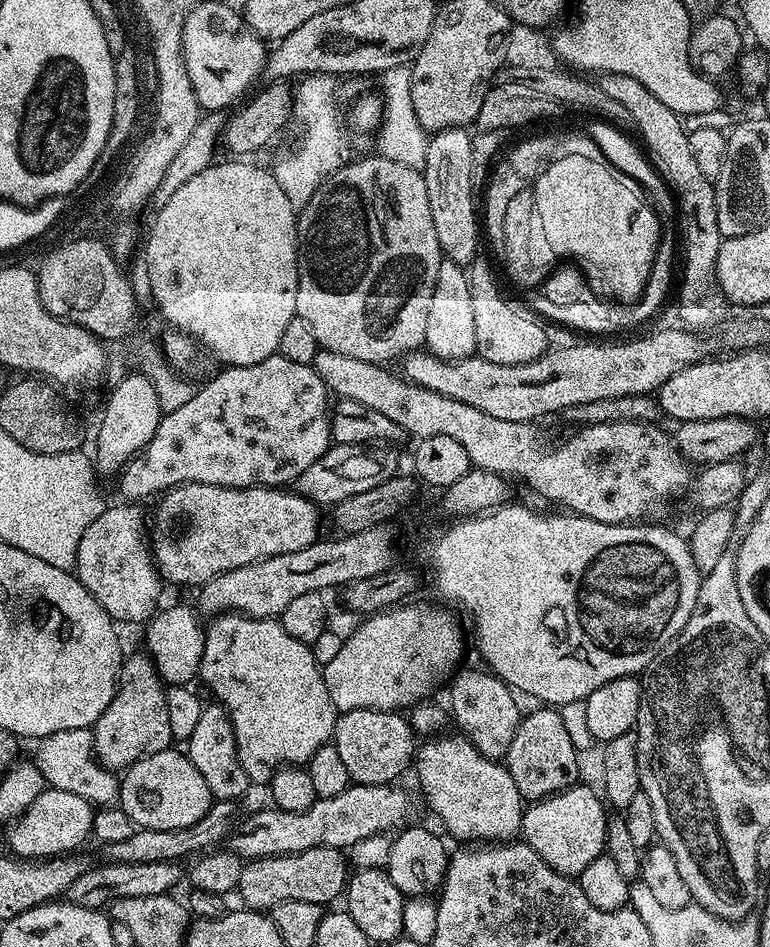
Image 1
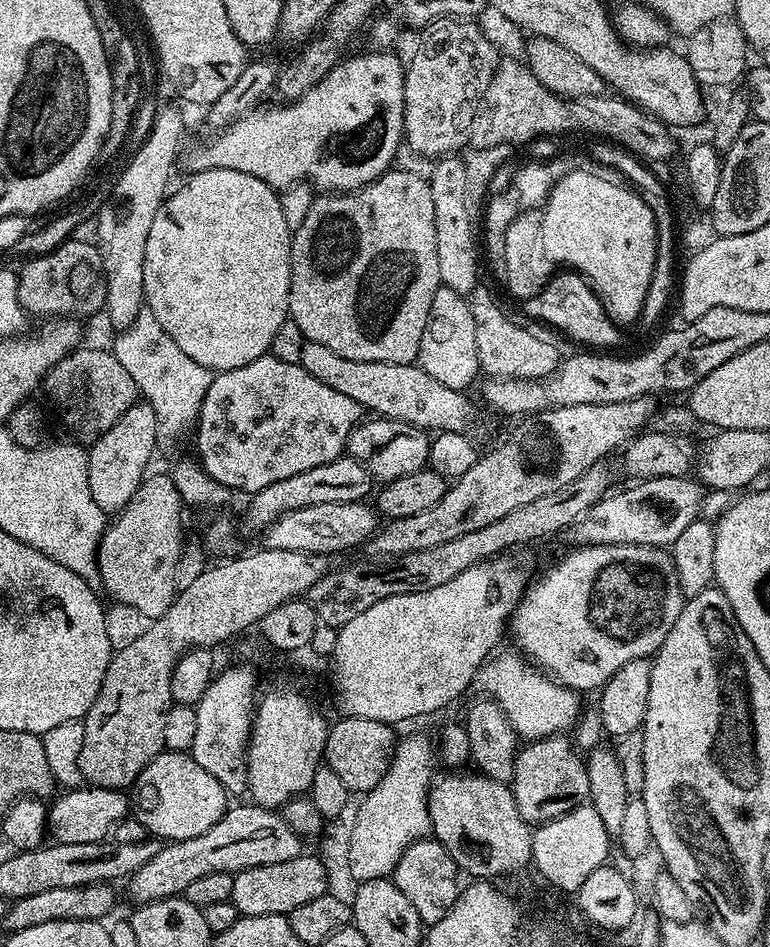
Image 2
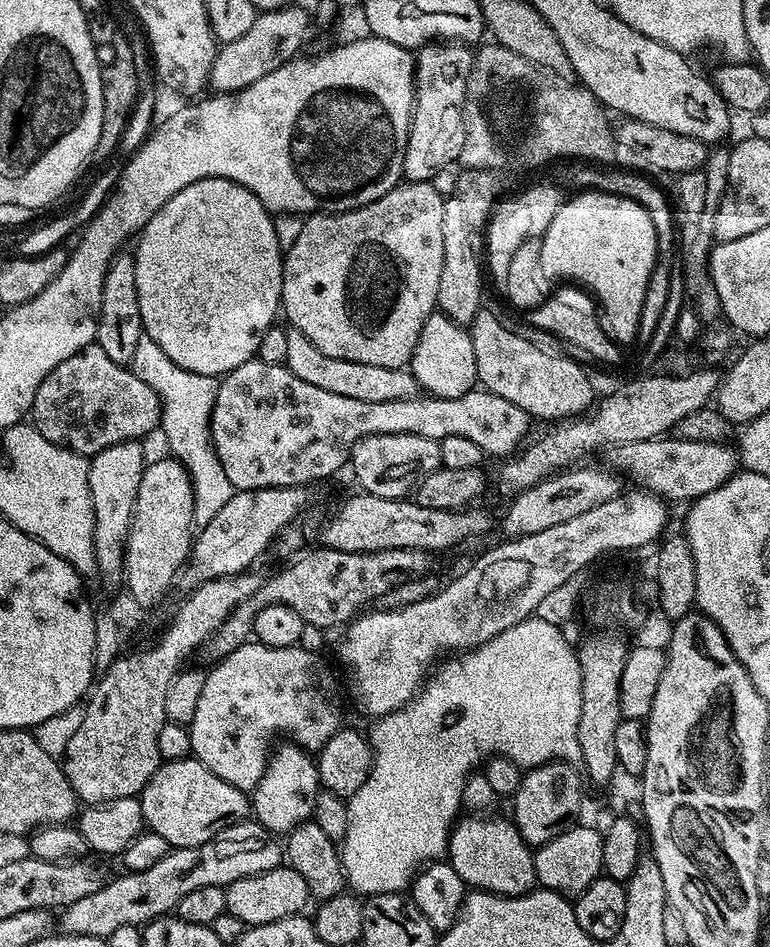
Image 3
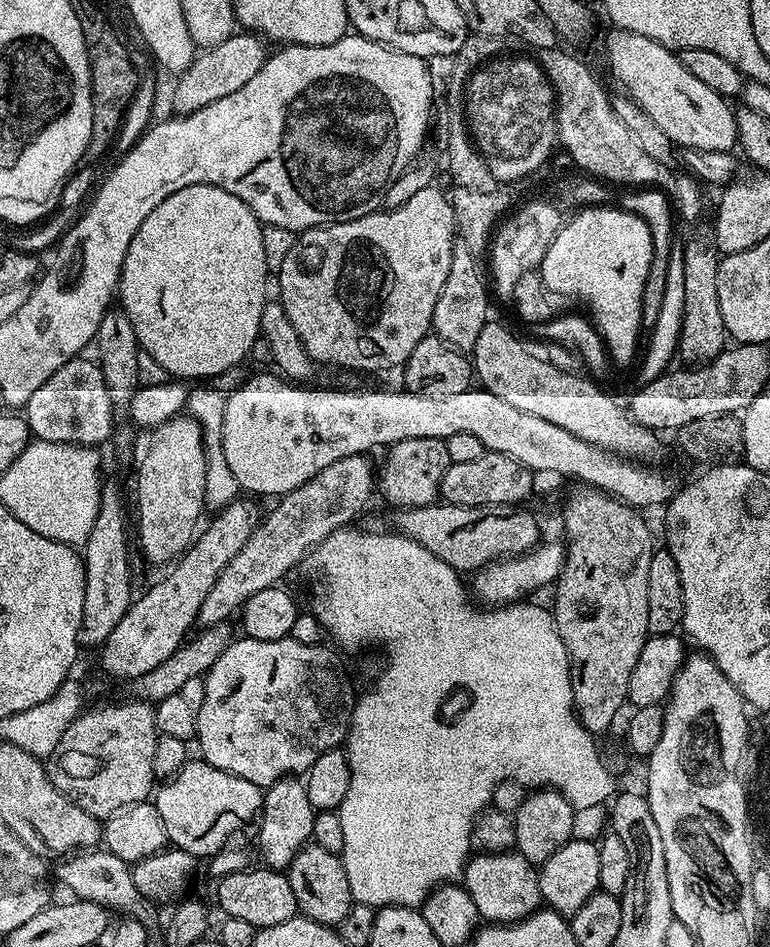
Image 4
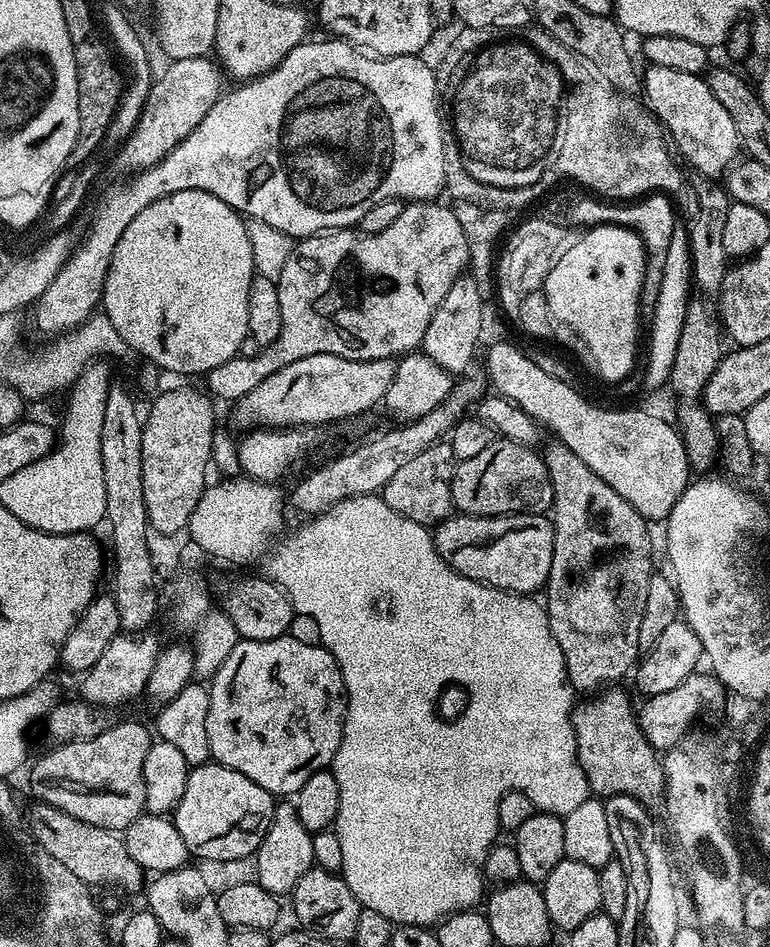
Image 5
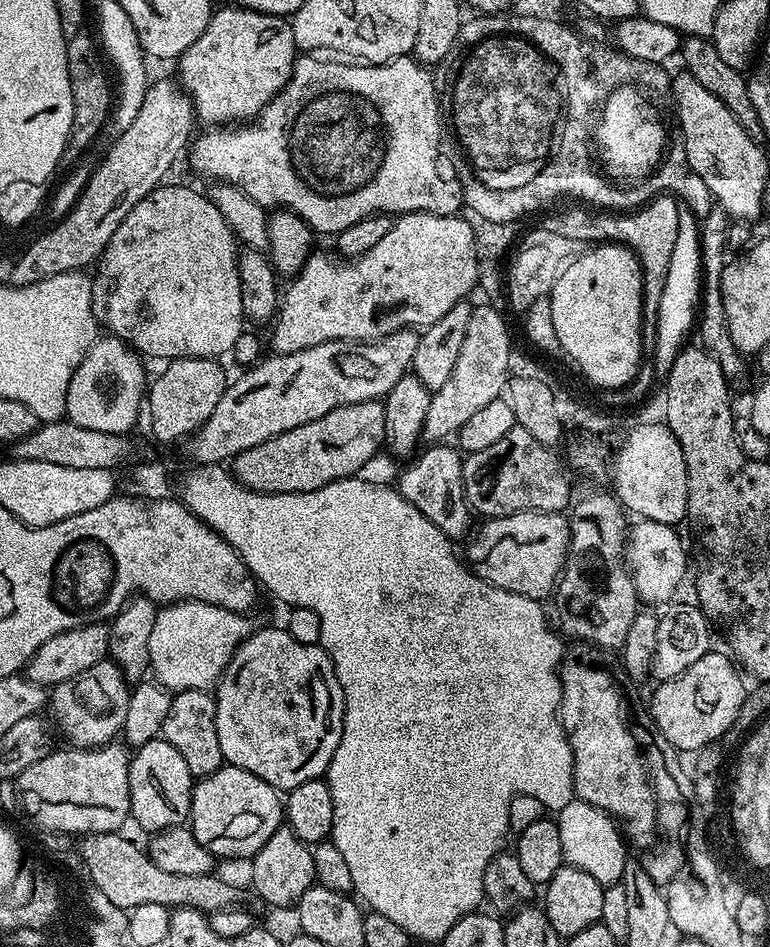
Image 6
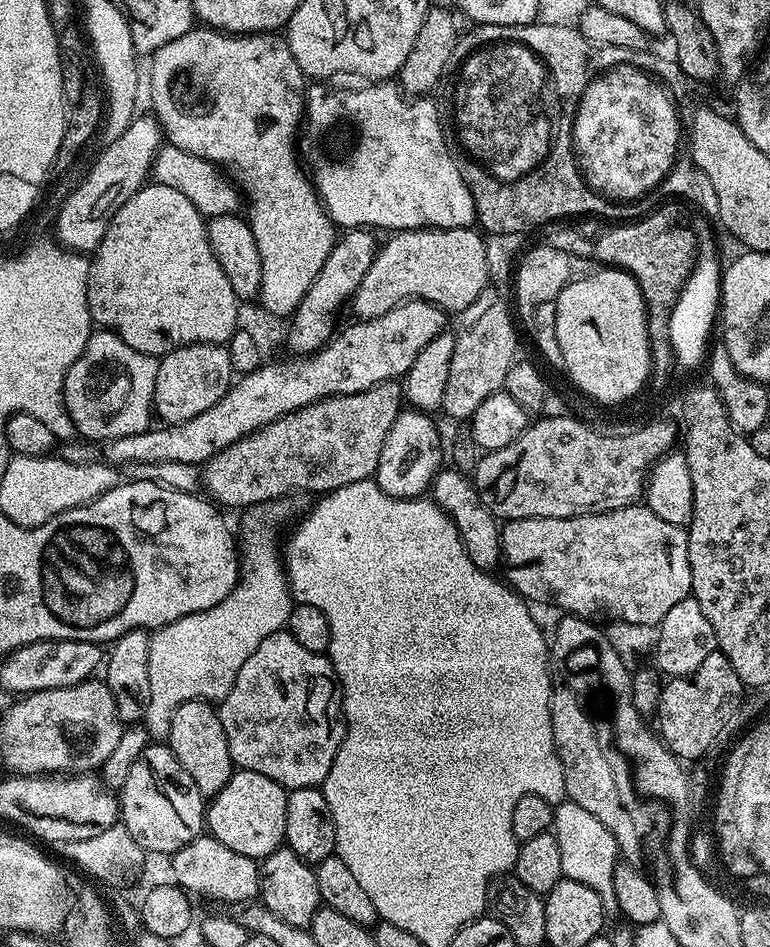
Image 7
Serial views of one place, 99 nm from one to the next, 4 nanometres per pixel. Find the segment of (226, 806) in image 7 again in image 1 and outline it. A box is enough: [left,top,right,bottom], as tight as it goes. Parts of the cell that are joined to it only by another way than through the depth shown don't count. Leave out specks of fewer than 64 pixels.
[118,751,214,830]

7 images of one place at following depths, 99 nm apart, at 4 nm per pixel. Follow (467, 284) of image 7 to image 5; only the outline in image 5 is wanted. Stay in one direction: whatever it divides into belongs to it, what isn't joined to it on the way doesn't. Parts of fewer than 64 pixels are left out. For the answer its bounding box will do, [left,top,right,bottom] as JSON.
[206,203,469,402]

